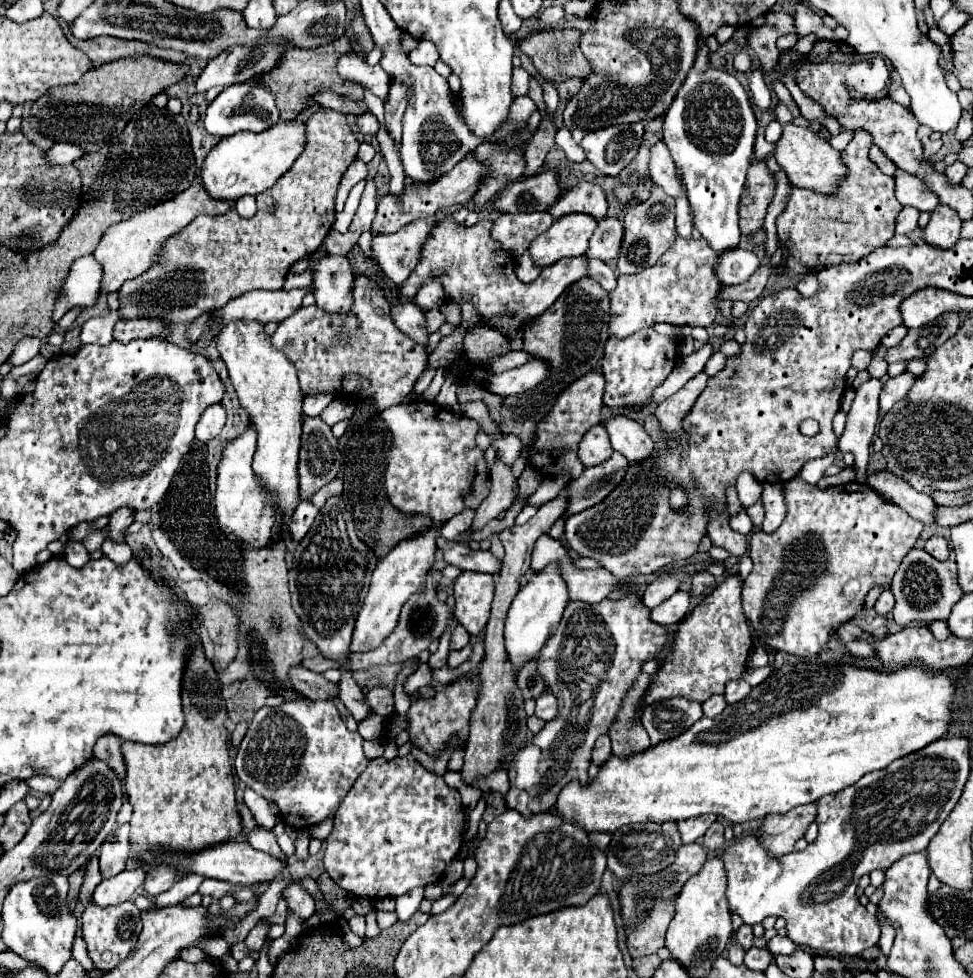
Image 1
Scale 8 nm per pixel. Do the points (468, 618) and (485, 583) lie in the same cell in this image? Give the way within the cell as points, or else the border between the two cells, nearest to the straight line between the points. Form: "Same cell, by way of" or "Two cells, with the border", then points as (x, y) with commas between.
Same cell, by way of (478, 608)

